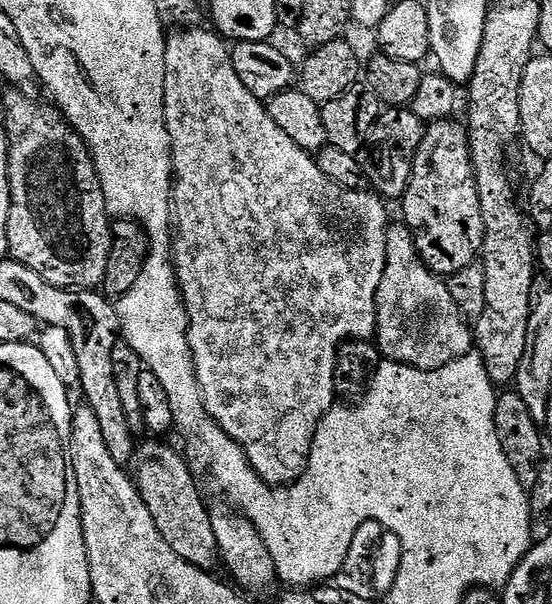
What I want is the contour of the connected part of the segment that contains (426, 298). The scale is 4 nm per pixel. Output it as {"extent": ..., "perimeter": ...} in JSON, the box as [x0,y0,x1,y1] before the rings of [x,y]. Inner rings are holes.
{"extent":[164,25,475,485],"perimeter":[[[194,25],[189,29],[171,30],[166,36],[166,52],[164,53],[164,65],[166,66],[166,76],[164,77],[164,117],[166,118],[168,133],[170,134],[170,148],[174,154],[174,182],[172,184],[172,219],[176,224],[176,234],[172,239],[174,271],[178,274],[178,288],[182,290],[182,303],[186,306],[186,322],[188,324],[186,332],[188,333],[190,352],[194,358],[196,377],[198,378],[200,393],[202,394],[202,400],[206,406],[206,411],[218,422],[220,427],[224,429],[224,433],[228,433],[228,437],[232,437],[232,441],[236,441],[242,446],[244,453],[248,457],[248,461],[254,466],[254,472],[257,473],[265,483],[271,485],[289,485],[293,483],[299,475],[305,473],[306,466],[310,460],[310,451],[314,448],[314,434],[318,428],[318,423],[328,414],[331,407],[335,406],[336,392],[334,390],[334,374],[336,373],[338,347],[342,343],[347,341],[373,340],[375,338],[373,336],[374,330],[378,327],[376,346],[378,350],[381,351],[383,359],[391,359],[397,363],[406,363],[409,367],[418,367],[422,371],[431,371],[437,367],[448,365],[448,361],[456,361],[460,357],[471,354],[472,348],[475,346],[474,336],[472,334],[471,324],[468,322],[466,316],[460,313],[460,309],[456,309],[456,301],[452,301],[452,293],[448,293],[446,279],[436,274],[435,271],[431,271],[430,266],[418,256],[418,250],[414,244],[414,234],[410,232],[409,227],[402,221],[398,221],[395,227],[390,227],[390,215],[386,212],[387,204],[384,202],[382,196],[377,193],[371,193],[366,189],[347,189],[326,176],[318,167],[315,156],[311,154],[311,152],[305,151],[300,145],[296,145],[296,141],[292,141],[292,137],[288,137],[288,133],[284,133],[284,129],[280,129],[280,125],[272,119],[267,111],[267,104],[263,102],[263,100],[255,97],[253,93],[246,88],[244,81],[240,81],[240,77],[236,75],[236,69],[230,60],[231,48],[227,46],[222,36],[215,33],[213,30],[207,29],[207,31],[201,31],[200,28],[201,26]]]}

